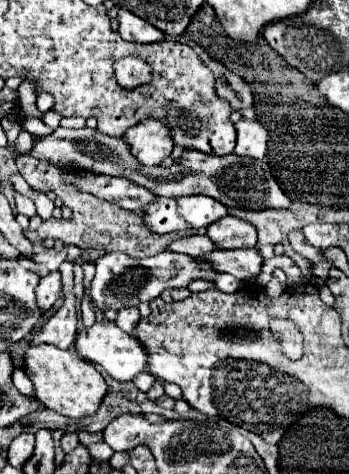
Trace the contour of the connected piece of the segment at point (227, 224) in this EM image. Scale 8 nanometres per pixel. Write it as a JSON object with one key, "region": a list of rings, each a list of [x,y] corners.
{"region":[[[225,216],[219,222],[213,222],[207,228],[207,236],[211,242],[215,242],[217,248],[231,250],[231,248],[253,248],[257,244],[257,232],[255,228],[239,220],[235,216]]]}

